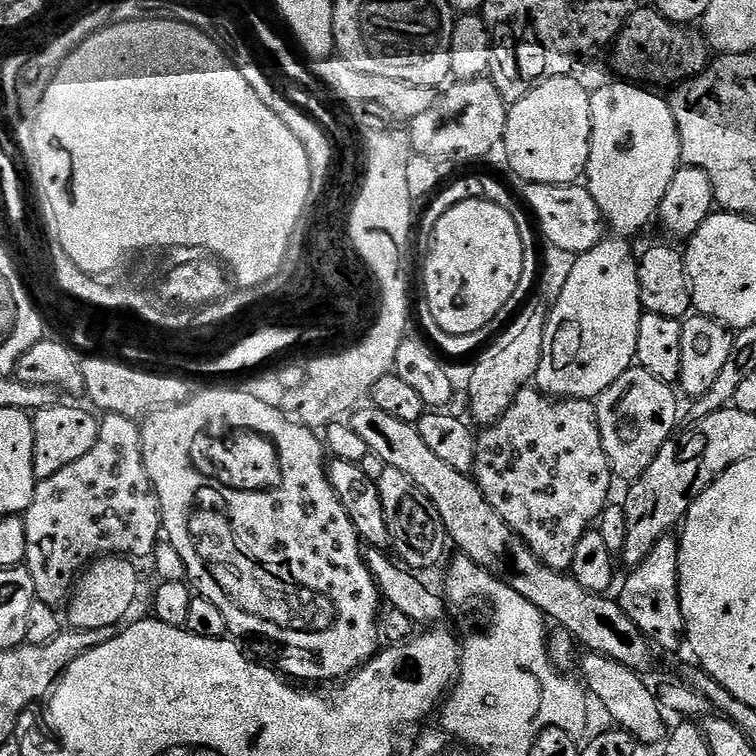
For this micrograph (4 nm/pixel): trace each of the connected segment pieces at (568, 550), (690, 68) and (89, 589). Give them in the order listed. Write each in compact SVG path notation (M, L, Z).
M523 388L514 402L484 432L475 437L476 467L474 479L486 502L512 527L513 532L548 568L571 569L578 542L599 521L610 503L614 477L606 450L602 450L602 434L596 421L596 406L590 400L562 400L545 396L539 388Z
M641 6L630 14L620 35L611 45L612 68L617 77L628 82L643 82L648 86L672 84L679 86L693 76L700 75L710 63L710 45L699 31L672 24L655 7Z
M118 556L103 557L91 565L77 579L74 591L66 605L66 620L73 629L82 631L99 630L102 627L114 627L132 608L136 600L136 587L140 580L136 577L136 568L131 559Z

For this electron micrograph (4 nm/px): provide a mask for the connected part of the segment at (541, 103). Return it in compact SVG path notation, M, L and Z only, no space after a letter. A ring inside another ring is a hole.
M571 75L541 80L539 84L529 88L522 99L509 107L502 149L504 148L504 156L508 159L509 170L520 179L520 182L575 185L584 176L590 158L592 137L590 92L576 79L575 75Z

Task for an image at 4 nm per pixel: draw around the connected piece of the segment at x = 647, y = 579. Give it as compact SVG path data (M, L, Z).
M669 534L661 538L646 554L641 564L635 565L632 572L624 580L620 588L618 603L620 608L642 630L642 634L657 649L665 648L672 652L686 640L684 615L680 605L680 541L675 535Z

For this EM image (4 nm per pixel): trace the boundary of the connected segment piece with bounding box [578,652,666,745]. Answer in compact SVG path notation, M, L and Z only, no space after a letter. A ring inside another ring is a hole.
M588 652L579 661L578 672L584 675L583 683L587 691L608 711L608 716L613 720L617 729L623 730L632 737L633 741L644 744L659 745L665 739L666 727L664 719L666 713L656 701L653 689L643 680L641 673L635 668L622 666L622 662L614 662L610 658L600 656L596 652Z

